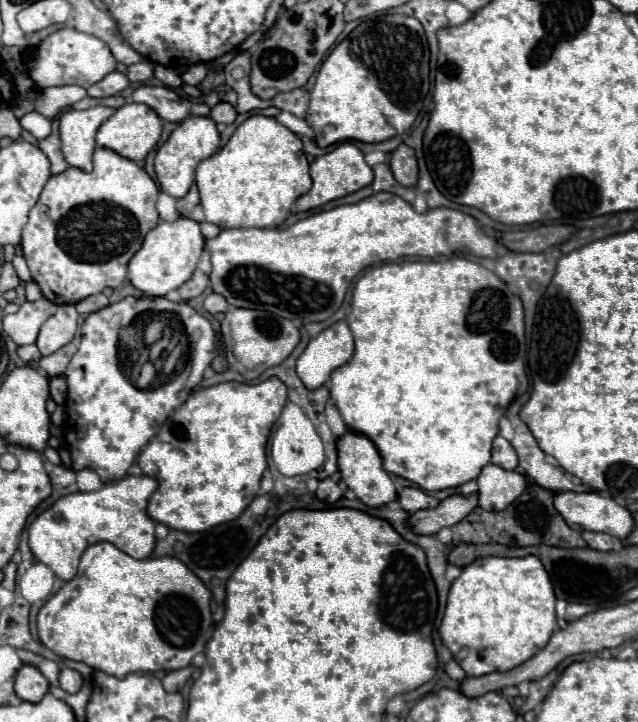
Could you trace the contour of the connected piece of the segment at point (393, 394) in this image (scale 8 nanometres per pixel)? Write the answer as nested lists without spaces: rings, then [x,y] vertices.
[[[444,258],[444,260],[414,260],[414,262],[388,262],[382,266],[370,268],[366,274],[358,278],[352,292],[352,312],[344,319],[354,334],[354,356],[348,364],[336,368],[330,376],[330,400],[338,408],[344,418],[348,430],[364,434],[374,442],[382,456],[384,470],[392,470],[394,476],[406,478],[418,484],[422,490],[438,492],[446,488],[458,488],[474,478],[478,478],[480,470],[490,464],[490,448],[492,440],[498,434],[498,420],[506,414],[506,408],[514,400],[516,392],[522,384],[526,384],[524,370],[524,308],[518,296],[514,296],[508,286],[484,266],[468,260],[468,258]]]

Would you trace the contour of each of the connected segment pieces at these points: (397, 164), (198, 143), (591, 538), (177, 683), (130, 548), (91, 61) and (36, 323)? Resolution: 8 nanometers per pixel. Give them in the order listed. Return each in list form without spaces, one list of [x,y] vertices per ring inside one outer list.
[[[400,144],[392,156],[390,156],[390,168],[394,178],[402,184],[402,186],[416,186],[418,182],[418,164],[416,164],[416,156],[414,150],[406,144]]]
[[[188,116],[178,124],[178,128],[170,134],[170,138],[160,146],[154,158],[156,178],[160,182],[160,190],[172,198],[184,198],[194,182],[194,170],[198,162],[210,158],[220,146],[220,136],[216,124],[204,116]]]
[[[582,532],[582,538],[586,540],[586,544],[594,550],[600,550],[600,552],[608,552],[614,548],[614,540],[612,536],[608,534],[602,534],[602,532]]]
[[[182,668],[182,670],[172,670],[168,672],[164,678],[162,678],[162,684],[164,684],[164,690],[168,692],[180,692],[182,686],[186,684],[186,680],[192,676],[192,668]]]
[[[124,476],[96,492],[74,492],[62,496],[30,524],[28,538],[32,554],[60,580],[72,580],[76,576],[82,552],[96,542],[112,542],[132,558],[148,558],[152,554],[156,536],[154,522],[146,514],[146,506],[156,486],[158,482],[150,476]]]
[[[62,28],[54,34],[50,34],[32,54],[28,60],[28,74],[36,82],[38,88],[46,86],[64,86],[64,84],[76,84],[82,88],[90,88],[92,84],[100,82],[106,74],[114,72],[116,58],[108,50],[108,46],[90,34],[78,32],[74,28]]]
[[[40,298],[36,302],[24,302],[16,314],[8,314],[2,320],[2,330],[8,334],[18,346],[34,344],[38,338],[40,326],[56,314],[56,304]]]

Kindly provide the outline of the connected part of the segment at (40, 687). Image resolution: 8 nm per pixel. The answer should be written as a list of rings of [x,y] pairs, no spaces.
[[[24,664],[16,674],[16,694],[26,702],[40,702],[48,692],[48,680],[34,668]]]

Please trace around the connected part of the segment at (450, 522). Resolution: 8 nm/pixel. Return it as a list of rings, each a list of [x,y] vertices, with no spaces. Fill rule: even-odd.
[[[454,494],[446,500],[442,500],[432,510],[418,510],[410,514],[408,524],[412,526],[414,534],[436,534],[444,526],[454,526],[462,518],[466,518],[474,508],[478,506],[476,496],[464,498],[460,494]]]

